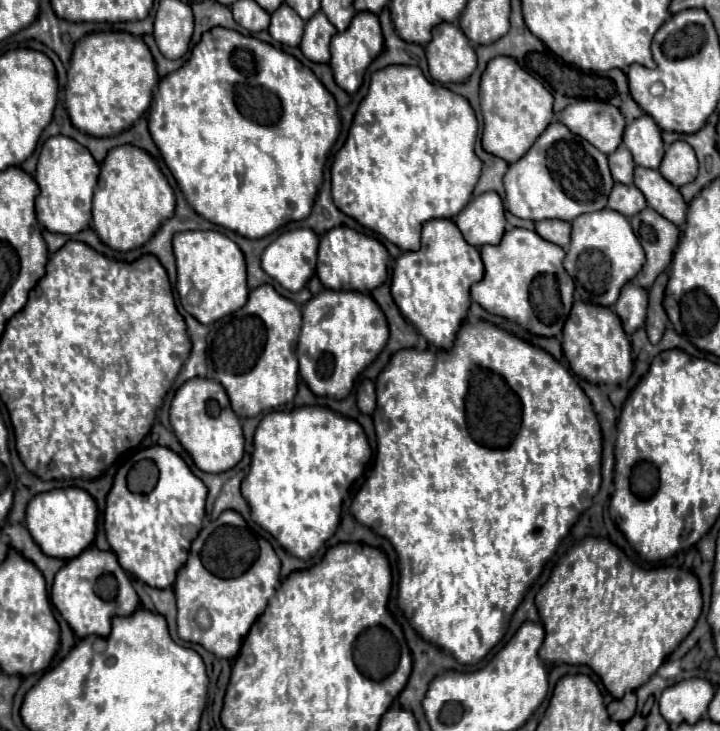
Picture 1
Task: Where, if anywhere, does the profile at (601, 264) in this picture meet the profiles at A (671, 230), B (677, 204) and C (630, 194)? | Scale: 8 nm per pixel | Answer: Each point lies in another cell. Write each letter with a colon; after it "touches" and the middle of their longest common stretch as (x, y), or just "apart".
A: touches (640, 246)
B: apart
C: touches (618, 211)

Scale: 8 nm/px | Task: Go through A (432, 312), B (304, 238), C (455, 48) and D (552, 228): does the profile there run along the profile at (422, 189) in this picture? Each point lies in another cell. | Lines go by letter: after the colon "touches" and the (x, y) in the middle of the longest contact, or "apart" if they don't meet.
A: touches (421, 232)
B: apart
C: touches (438, 82)
D: apart

